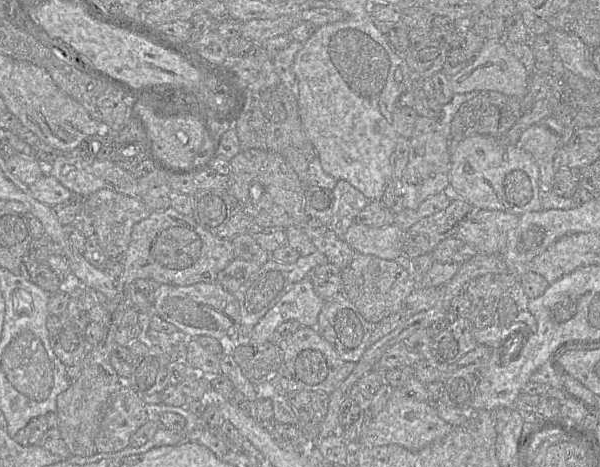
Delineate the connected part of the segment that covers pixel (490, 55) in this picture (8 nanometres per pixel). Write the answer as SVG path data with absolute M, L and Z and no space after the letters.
M486 40L478 56L464 69L450 77L449 84L454 94L490 91L523 97L527 92L528 70L508 52L503 40Z

